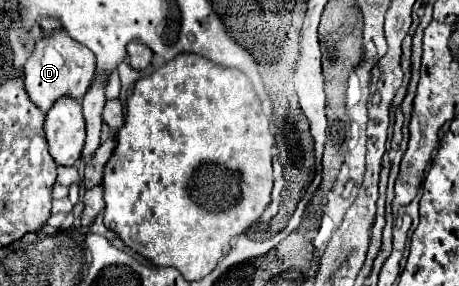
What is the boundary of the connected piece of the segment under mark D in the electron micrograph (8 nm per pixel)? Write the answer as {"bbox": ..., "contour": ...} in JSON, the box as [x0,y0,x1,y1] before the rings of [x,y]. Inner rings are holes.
{"bbox":[22,30,96,112],"contour":[[[66,30],[44,32],[42,38],[34,42],[34,50],[26,60],[26,66],[22,66],[24,88],[28,92],[28,98],[42,112],[46,112],[54,104],[54,100],[58,100],[64,94],[82,98],[92,84],[94,70],[96,70],[94,54],[76,40],[70,40],[70,36],[66,36]]]}

